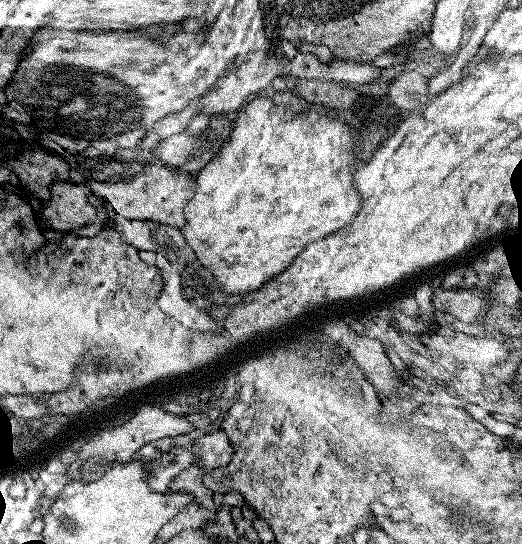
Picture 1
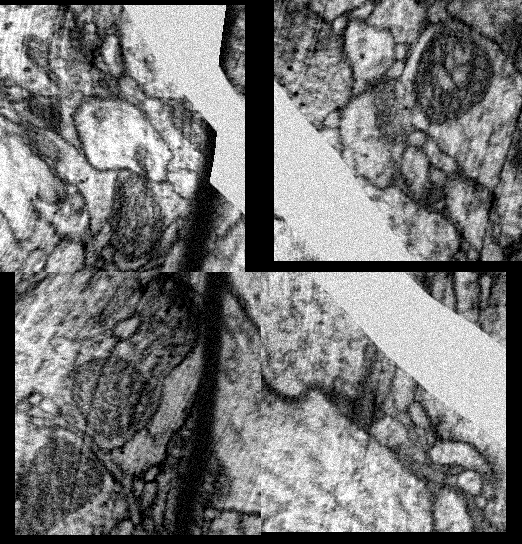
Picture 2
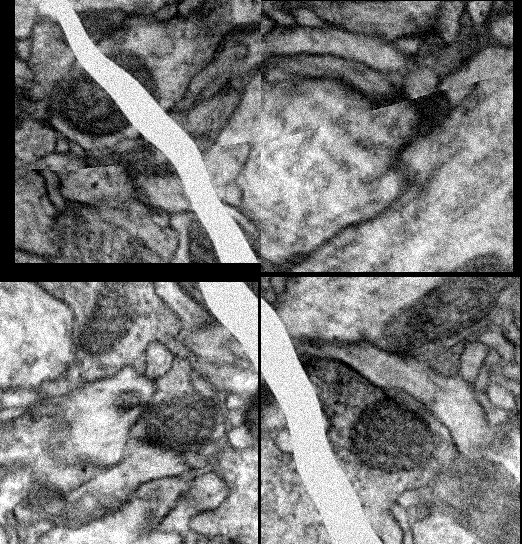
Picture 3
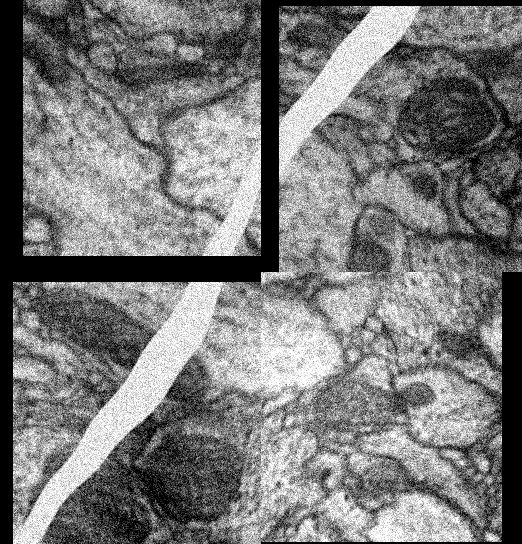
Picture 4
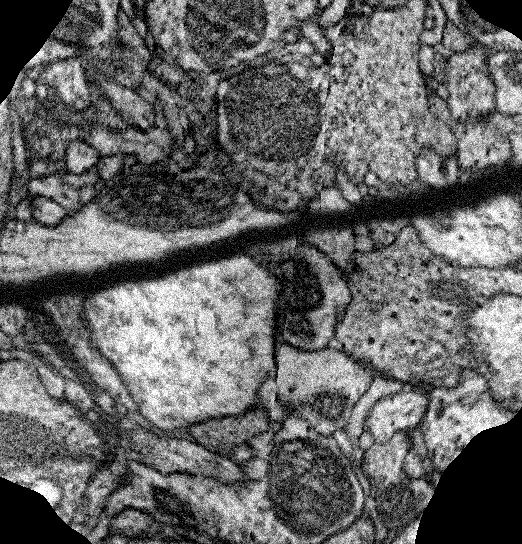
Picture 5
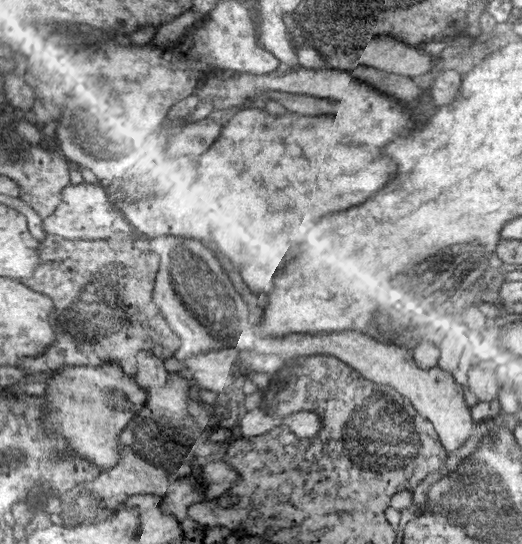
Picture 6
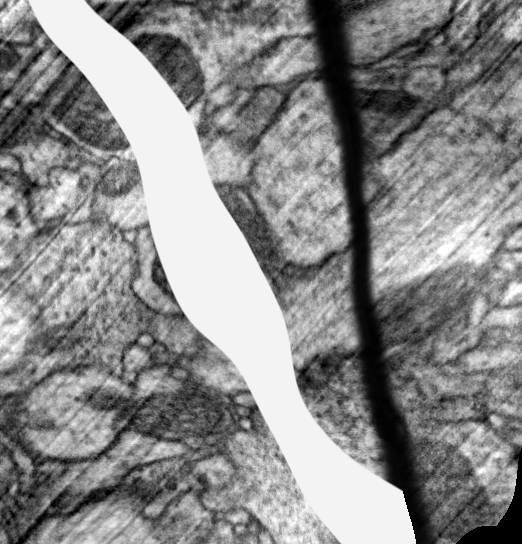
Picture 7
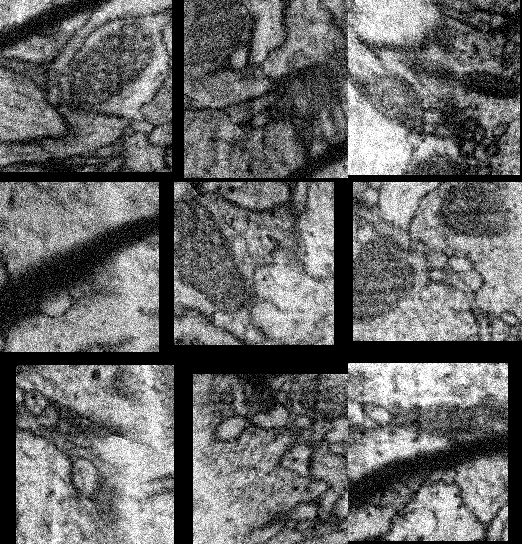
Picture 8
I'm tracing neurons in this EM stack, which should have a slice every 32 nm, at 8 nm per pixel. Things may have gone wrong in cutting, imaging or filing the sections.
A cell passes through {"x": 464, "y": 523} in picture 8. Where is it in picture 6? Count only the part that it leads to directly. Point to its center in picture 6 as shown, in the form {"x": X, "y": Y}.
{"x": 87, "y": 215}

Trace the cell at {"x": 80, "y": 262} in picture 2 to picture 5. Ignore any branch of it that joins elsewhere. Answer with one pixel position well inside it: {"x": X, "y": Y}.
{"x": 433, "y": 169}

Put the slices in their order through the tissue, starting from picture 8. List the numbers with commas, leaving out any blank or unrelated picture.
8, 6, 3, 2, 1, 7, 5, 4

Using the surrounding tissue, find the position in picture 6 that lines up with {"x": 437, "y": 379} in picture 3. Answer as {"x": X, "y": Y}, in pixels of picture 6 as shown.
{"x": 419, "y": 370}

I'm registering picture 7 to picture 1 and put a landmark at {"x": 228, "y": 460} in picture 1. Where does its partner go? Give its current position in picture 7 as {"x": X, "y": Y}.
{"x": 233, "y": 481}

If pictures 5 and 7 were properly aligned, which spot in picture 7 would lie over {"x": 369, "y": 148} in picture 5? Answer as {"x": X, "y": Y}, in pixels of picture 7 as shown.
{"x": 264, "y": 443}

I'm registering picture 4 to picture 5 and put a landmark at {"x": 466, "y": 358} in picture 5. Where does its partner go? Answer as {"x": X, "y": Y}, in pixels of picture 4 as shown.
{"x": 486, "y": 286}

